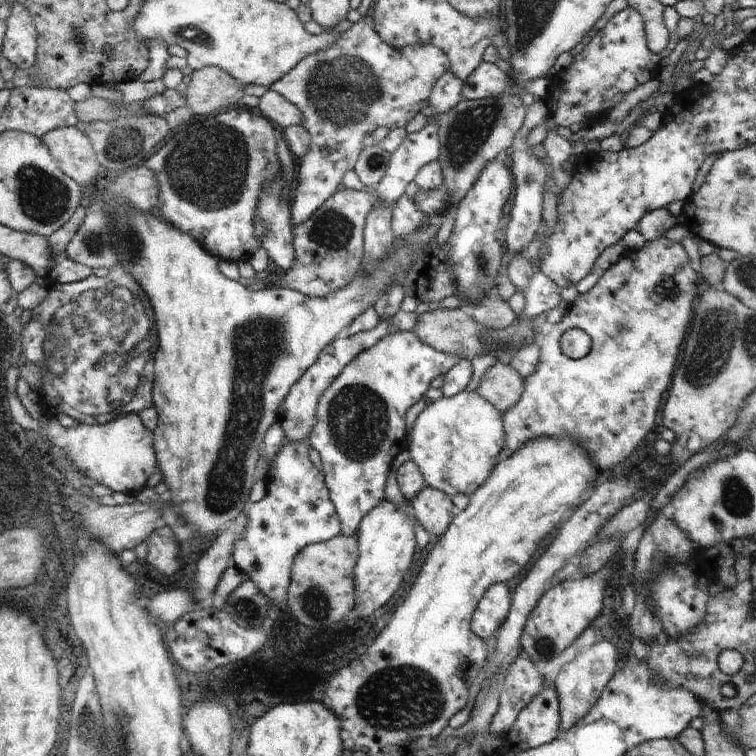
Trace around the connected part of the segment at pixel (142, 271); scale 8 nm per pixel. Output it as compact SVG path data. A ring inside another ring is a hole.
M116 199L109 204L109 218L111 219L111 236L112 248L116 253L118 265L120 265L134 280L142 287L145 296L148 297L152 308L154 309L154 318L156 323L156 332L159 340L158 352L155 352L155 361L153 364L153 388L150 390L152 406L157 410L158 422L154 430L154 450L156 450L157 463L159 470L163 474L162 482L166 482L169 488L166 499L174 505L174 509L186 520L187 524L198 526L198 540L204 538L208 543L216 535L216 531L224 522L234 521L236 517L241 516L246 501L249 500L251 488L254 483L265 477L262 470L261 452L265 446L263 444L264 435L267 428L276 420L278 408L281 402L286 398L288 391L294 386L295 382L310 368L315 362L323 348L330 344L338 337L339 332L352 324L352 321L362 314L368 307L376 302L377 298L389 287L390 283L400 283L413 263L412 254L416 251L424 251L429 242L436 237L436 234L442 224L442 218L447 215L438 215L438 217L429 217L426 229L417 230L414 234L406 237L400 247L394 247L393 250L376 265L370 269L359 269L359 274L351 283L343 289L338 289L327 297L307 297L301 292L292 289L271 288L261 289L259 291L250 291L242 284L229 279L218 269L218 261L212 256L200 243L197 243L188 233L183 233L179 228L173 227L167 223L166 219L160 217L156 212L140 212L136 209L127 207L124 199Z

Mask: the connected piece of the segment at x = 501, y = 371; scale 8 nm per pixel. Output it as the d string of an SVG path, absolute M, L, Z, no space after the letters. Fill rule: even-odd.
M497 362L486 371L477 391L493 404L498 412L505 413L520 400L523 393L523 378L514 367Z

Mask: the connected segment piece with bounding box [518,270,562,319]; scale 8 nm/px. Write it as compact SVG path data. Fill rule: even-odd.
M537 270L530 279L529 285L520 291L526 299L525 310L518 316L520 319L534 319L542 312L552 310L560 304L562 296L561 287L541 270Z

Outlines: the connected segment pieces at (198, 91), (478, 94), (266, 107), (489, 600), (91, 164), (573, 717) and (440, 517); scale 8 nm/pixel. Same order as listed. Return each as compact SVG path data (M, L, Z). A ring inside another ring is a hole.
M204 67L196 69L190 76L191 82L185 91L186 105L195 114L195 119L209 116L218 108L230 108L236 106L245 95L245 85L239 83L233 76L218 67Z
M482 61L480 66L463 82L461 95L464 101L496 99L509 88L511 78L496 64Z
M266 91L260 97L258 106L262 116L270 120L274 127L280 126L285 129L292 125L302 126L303 124L303 114L299 108L276 91Z
M494 583L478 601L470 621L472 632L482 640L493 636L511 609L511 597L504 583Z
M77 127L55 128L41 139L58 168L80 186L92 182L102 169L90 139Z
M608 640L597 642L587 649L582 650L573 661L566 663L559 671L554 686L559 694L560 728L562 733L570 730L579 720L591 711L599 699L608 681L616 672L616 662L620 657L614 645ZM600 662L600 672L594 672L594 664Z
M428 486L408 503L410 514L434 536L441 537L457 514L447 494Z

